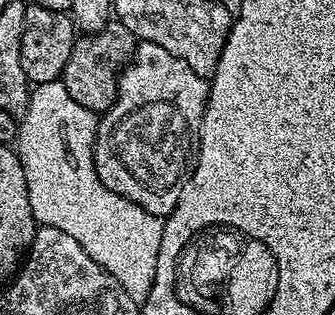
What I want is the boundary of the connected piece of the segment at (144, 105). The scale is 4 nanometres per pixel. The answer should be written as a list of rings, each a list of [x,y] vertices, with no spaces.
[[[140,41],[132,60],[124,66],[116,82],[116,101],[102,114],[96,126],[92,158],[98,179],[110,191],[138,203],[156,217],[167,218],[174,211],[181,188],[196,164],[200,147],[200,124],[208,106],[209,82],[199,77],[158,43]]]

